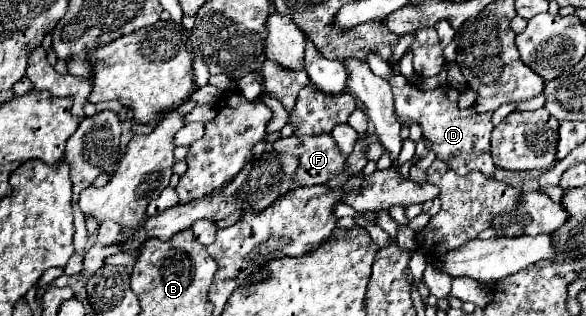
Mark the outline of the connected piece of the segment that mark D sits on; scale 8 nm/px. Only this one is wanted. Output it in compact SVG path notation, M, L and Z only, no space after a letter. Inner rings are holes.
M370 55L368 65L376 75L386 77L386 81L390 83L394 93L394 103L396 103L396 115L400 117L400 123L404 125L418 123L422 127L424 139L428 139L432 145L436 159L448 163L450 169L454 169L458 175L468 175L472 171L480 171L486 177L494 175L496 167L490 157L490 133L494 129L490 121L492 113L476 113L474 107L460 109L458 107L460 91L450 85L442 85L430 91L410 85L400 73L394 73L394 69L380 57Z

